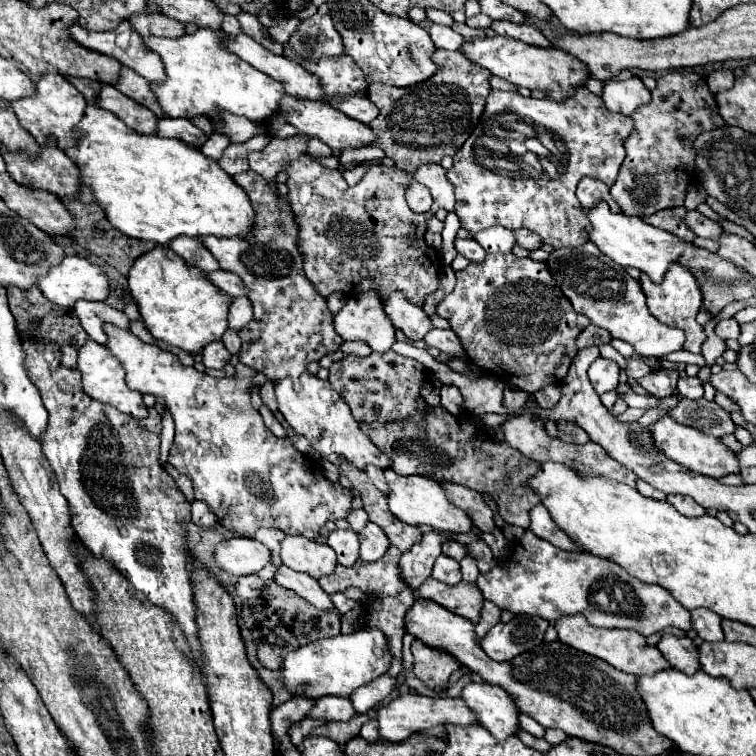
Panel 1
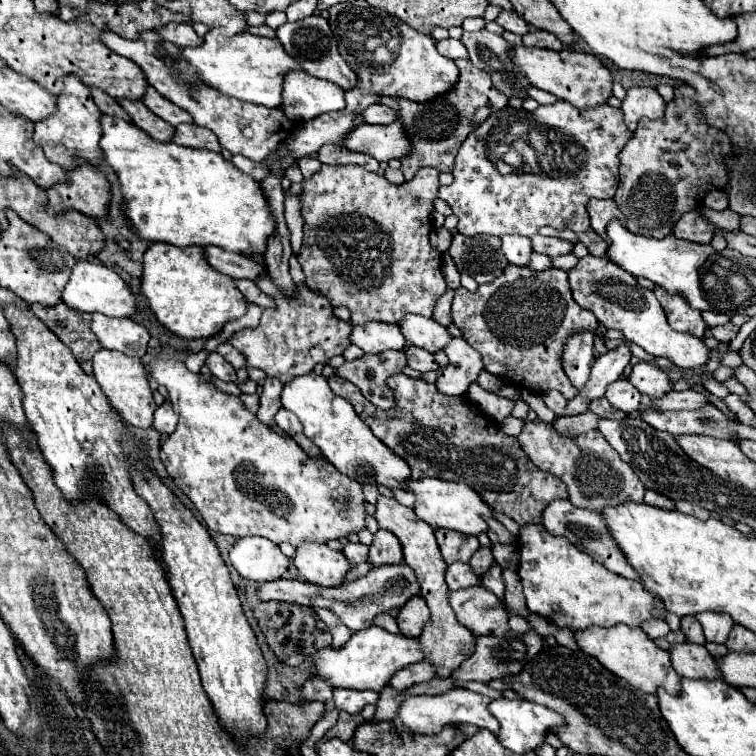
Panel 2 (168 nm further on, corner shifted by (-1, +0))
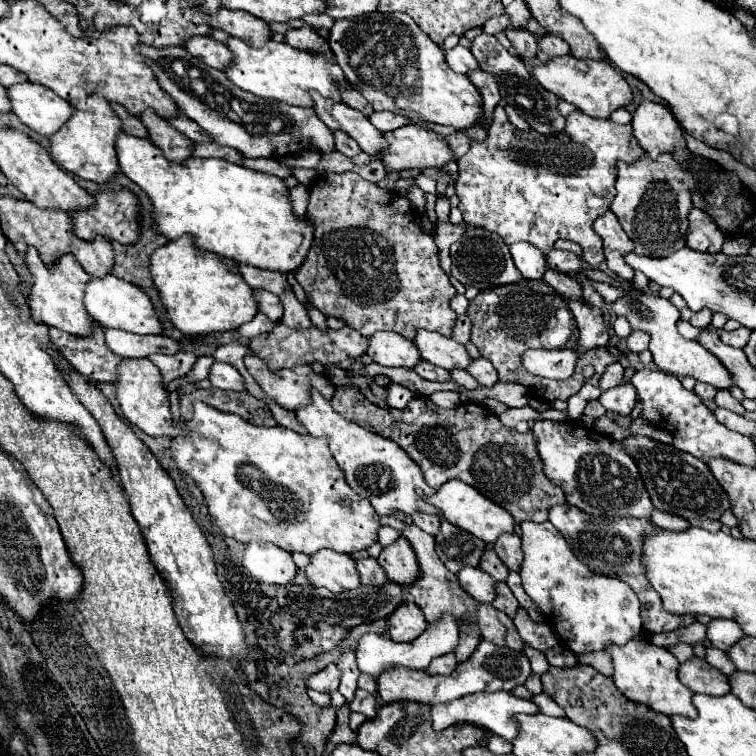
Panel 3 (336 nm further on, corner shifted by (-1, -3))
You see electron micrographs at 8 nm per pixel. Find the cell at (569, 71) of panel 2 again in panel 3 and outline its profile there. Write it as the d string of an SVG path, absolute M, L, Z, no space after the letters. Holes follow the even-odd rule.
M571 54L567 56L555 56L545 64L533 66L535 80L561 100L573 104L577 110L585 112L593 118L609 118L609 114L621 106L627 106L631 102L631 88L625 82L625 78L603 60L579 60Z

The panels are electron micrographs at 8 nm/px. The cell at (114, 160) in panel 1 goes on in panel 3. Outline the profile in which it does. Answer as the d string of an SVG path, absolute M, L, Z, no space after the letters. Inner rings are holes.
M125 132L117 136L115 152L117 152L121 172L129 180L133 180L153 202L157 232L163 234L165 238L177 240L181 236L191 236L199 250L207 250L241 264L251 264L255 268L273 270L281 274L293 272L305 260L307 250L313 242L313 230L307 224L307 220L299 220L293 216L289 204L289 188L281 178L247 170L239 164L231 164L227 160L217 160L217 158L191 156L181 164L171 162L147 138L127 136Z

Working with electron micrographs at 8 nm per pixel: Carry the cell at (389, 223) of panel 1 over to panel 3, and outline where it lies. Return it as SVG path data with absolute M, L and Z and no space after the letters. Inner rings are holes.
M355 172L331 174L323 184L311 188L307 220L313 226L315 238L305 262L295 270L295 278L317 310L325 316L343 318L347 326L359 330L367 338L377 330L391 330L413 340L417 328L451 336L455 312L449 308L449 298L455 294L455 288L439 266L433 238L419 228L415 212L405 196L371 184Z

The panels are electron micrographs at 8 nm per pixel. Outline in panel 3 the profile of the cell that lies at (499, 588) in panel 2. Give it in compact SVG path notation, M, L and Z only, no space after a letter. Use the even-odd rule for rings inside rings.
M497 582L497 596L495 596L493 604L495 604L495 608L503 610L507 616L513 616L519 606L517 598L513 596L513 592L509 590L509 586L505 582Z

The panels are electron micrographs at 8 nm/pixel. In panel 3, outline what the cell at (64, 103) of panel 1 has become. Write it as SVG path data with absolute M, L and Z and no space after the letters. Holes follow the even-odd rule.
M89 96L87 100L89 100L89 110L75 110L67 120L67 124L59 128L59 132L51 134L49 138L51 158L65 172L71 172L79 178L93 182L107 182L119 170L113 146L115 146L115 136L121 132L121 124L107 100L95 96Z

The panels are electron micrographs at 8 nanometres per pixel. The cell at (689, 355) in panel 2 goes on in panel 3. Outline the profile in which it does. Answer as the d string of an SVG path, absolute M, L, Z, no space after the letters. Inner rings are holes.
M639 290L639 294L627 294L611 304L611 312L617 318L627 318L631 324L631 330L643 330L651 336L649 350L653 354L653 362L667 374L673 376L693 376L699 382L713 384L719 390L727 390L733 386L729 372L725 366L709 352L705 350L697 340L687 340L677 332L677 320L679 320L679 310L665 298L647 294Z

